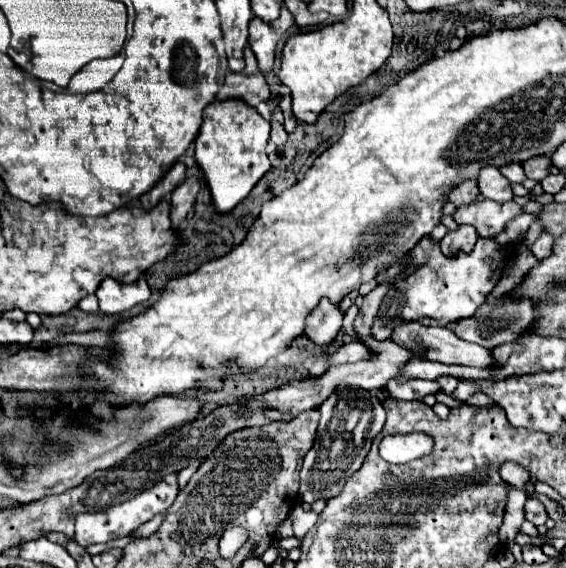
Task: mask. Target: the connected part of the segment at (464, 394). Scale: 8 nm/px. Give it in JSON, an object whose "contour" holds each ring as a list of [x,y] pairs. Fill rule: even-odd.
{"contour":[[[459,381],[459,385],[457,385],[457,389],[453,391],[453,395],[451,397],[455,397],[457,401],[467,401],[471,395],[475,395],[477,391],[481,391],[481,387],[477,385],[477,383],[471,383],[471,381]]]}

